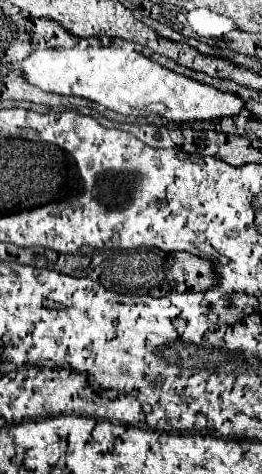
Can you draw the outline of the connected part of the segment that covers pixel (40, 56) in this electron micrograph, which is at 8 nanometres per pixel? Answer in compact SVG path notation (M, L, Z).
M92 41L90 45L76 43L72 47L34 49L22 61L22 77L30 85L48 93L82 97L122 115L158 115L174 123L234 117L244 109L240 97L232 93L222 93L184 75L168 71L152 59L144 57L142 53L134 51L130 45L98 43L100 41Z

